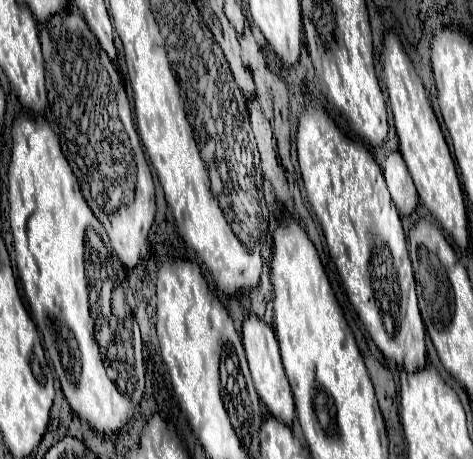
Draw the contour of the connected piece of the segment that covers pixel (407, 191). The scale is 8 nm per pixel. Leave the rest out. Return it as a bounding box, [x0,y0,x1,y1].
[383,151,419,217]

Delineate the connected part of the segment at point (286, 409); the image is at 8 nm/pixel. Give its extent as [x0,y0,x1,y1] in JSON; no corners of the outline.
[243,315,295,425]

